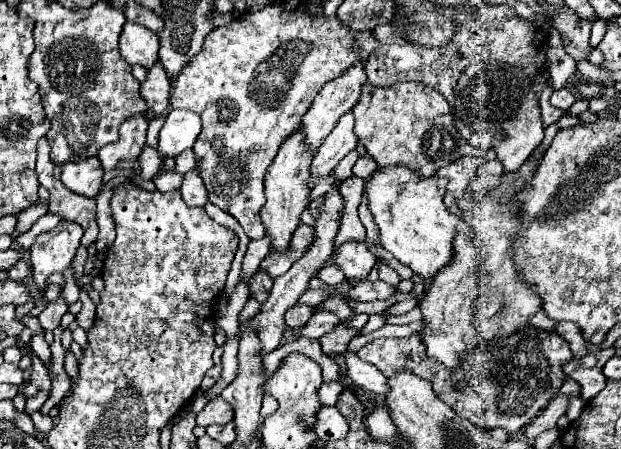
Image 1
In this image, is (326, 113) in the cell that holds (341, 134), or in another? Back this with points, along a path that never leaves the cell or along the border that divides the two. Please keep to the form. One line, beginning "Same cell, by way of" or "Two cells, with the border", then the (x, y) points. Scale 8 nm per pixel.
Two cells, with the border (314, 155), (321, 147), (321, 144), (323, 144), (324, 139), (327, 138), (331, 130), (336, 126), (339, 118), (353, 109)

